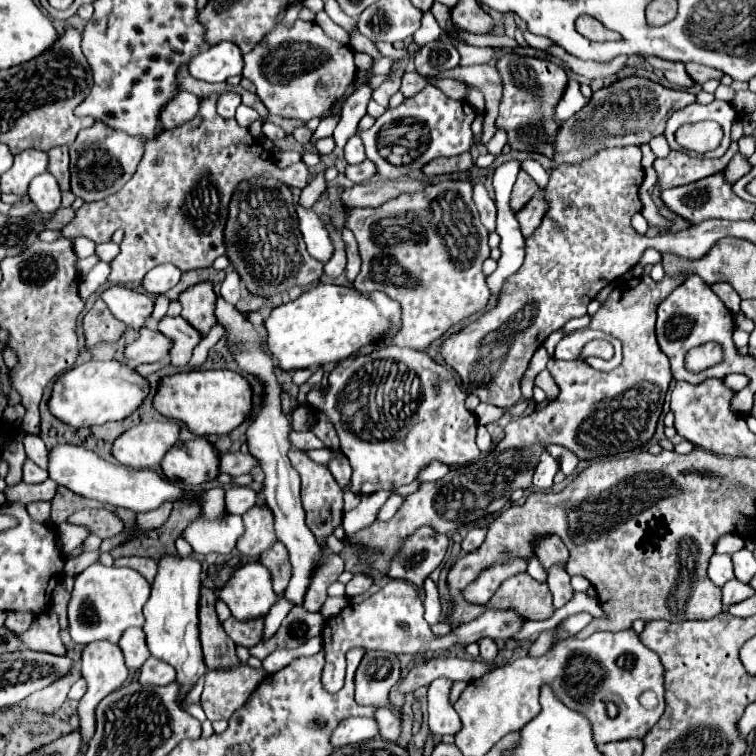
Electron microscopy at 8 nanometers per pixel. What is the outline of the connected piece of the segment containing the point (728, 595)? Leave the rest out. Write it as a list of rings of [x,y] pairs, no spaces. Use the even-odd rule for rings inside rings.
[[[737,579],[727,581],[727,583],[721,587],[721,591],[723,591],[723,605],[739,603],[739,601],[755,595],[755,589],[751,589],[751,587],[745,585],[745,583],[739,583]]]

